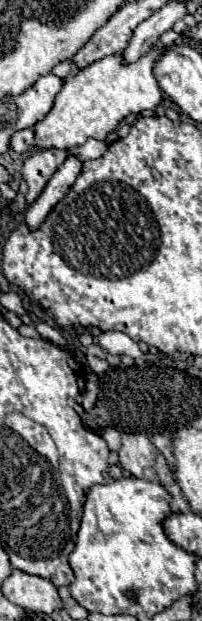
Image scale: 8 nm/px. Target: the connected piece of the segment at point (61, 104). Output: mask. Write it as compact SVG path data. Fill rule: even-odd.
M151 46L149 52L131 64L125 62L121 54L111 54L93 62L85 70L77 70L75 74L67 76L51 112L33 126L37 148L71 150L85 144L89 138L105 140L125 116L141 114L143 110L155 110L163 102L163 92L155 80L153 66L163 56L163 52L165 48Z

